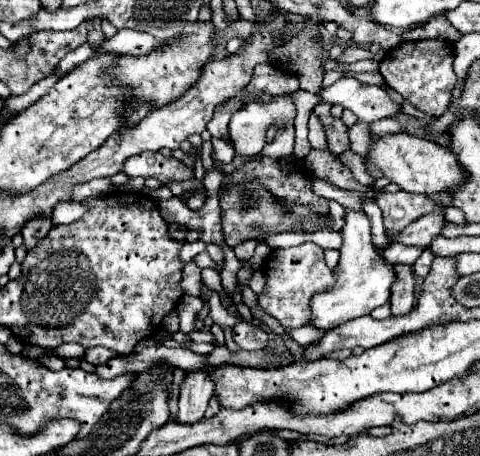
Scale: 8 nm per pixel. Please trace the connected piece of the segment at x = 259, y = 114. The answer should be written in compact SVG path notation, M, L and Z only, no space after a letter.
M276 96L268 104L250 102L242 106L238 112L232 114L232 120L228 124L230 138L236 148L236 156L260 154L262 148L266 146L266 138L264 138L266 130L272 124L282 126L282 130L288 132L288 154L292 154L294 114L296 108L290 96Z

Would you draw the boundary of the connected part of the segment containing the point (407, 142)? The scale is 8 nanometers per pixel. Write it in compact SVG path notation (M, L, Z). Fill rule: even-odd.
M396 132L374 138L368 148L366 162L378 166L380 172L390 182L398 184L406 192L420 192L420 194L448 192L464 180L464 172L460 170L456 156L448 148L442 148L440 144L412 136L408 132Z

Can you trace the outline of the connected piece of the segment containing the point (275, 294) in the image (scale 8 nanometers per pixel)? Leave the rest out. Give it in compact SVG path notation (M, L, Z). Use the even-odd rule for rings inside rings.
M304 242L294 248L272 250L266 264L266 288L264 298L260 298L262 308L274 316L284 328L300 328L308 324L308 300L316 292L324 292L336 282L336 272L324 262L324 248L314 242Z

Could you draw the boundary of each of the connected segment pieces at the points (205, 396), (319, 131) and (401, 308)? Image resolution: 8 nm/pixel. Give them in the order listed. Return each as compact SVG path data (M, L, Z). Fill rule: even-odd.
M204 366L200 370L192 372L188 376L188 380L184 382L184 388L182 388L180 400L178 400L178 416L174 422L194 424L204 416L208 402L212 398L212 382L204 374L208 368L210 366Z
M310 114L308 128L310 128L308 140L310 140L312 148L314 148L314 150L328 150L328 142L326 142L326 136L324 136L324 128L322 128L320 120L318 120L314 114Z
M396 264L396 274L398 280L392 286L392 296L390 296L390 310L392 316L406 316L412 306L414 306L414 276L412 276L412 266L402 266Z

